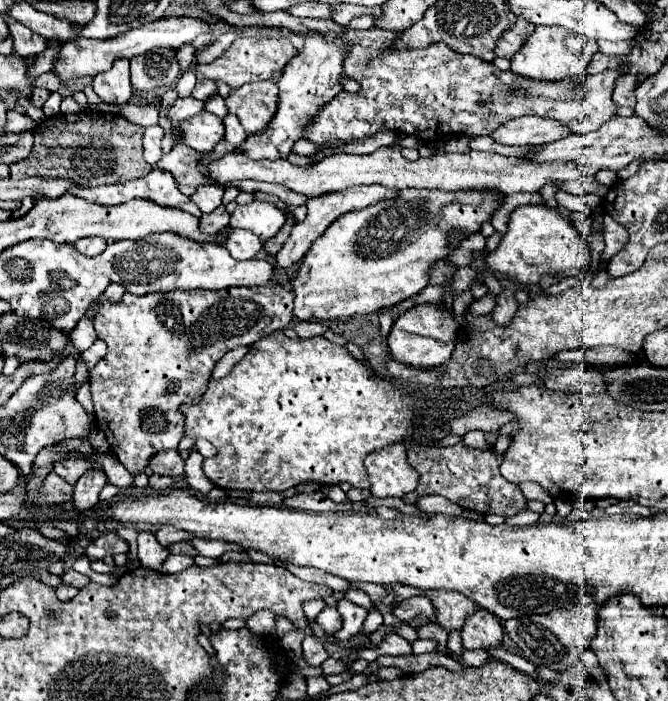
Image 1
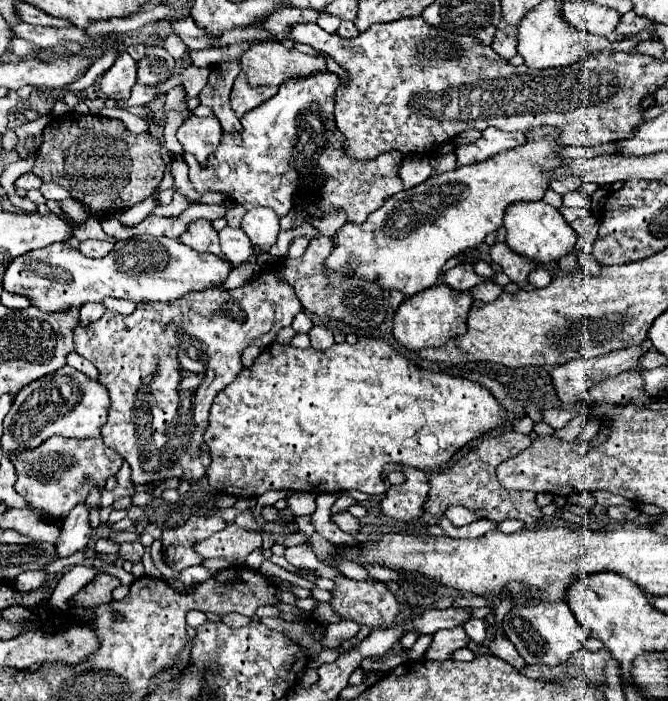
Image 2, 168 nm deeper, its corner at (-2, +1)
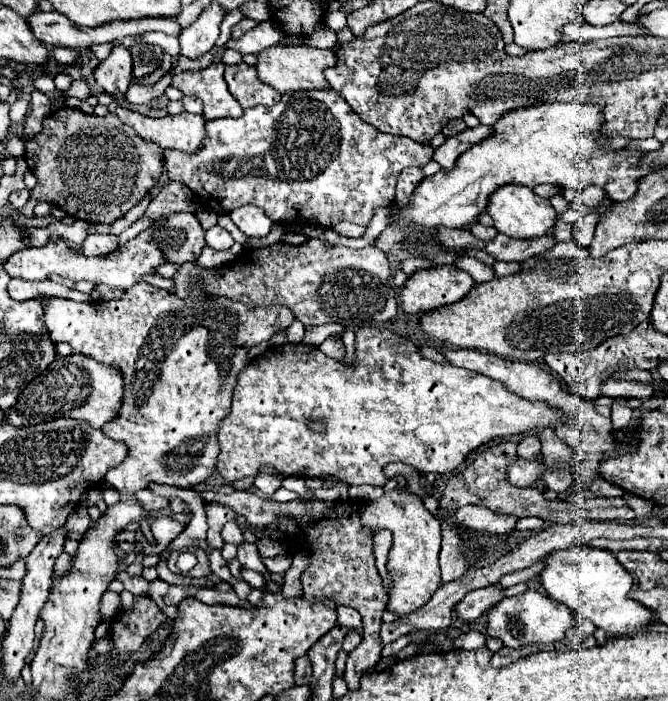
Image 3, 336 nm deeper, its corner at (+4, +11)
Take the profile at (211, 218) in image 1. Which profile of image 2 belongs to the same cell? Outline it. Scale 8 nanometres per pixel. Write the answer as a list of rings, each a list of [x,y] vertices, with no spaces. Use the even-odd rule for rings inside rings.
[[[210,220],[190,222],[186,234],[178,236],[178,240],[184,242],[186,246],[192,246],[192,250],[196,250],[196,252],[210,252],[210,254],[224,258],[220,244],[218,244],[218,232],[212,228]]]

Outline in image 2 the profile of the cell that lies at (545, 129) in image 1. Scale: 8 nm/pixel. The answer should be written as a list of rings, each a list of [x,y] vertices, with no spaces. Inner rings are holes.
[[[488,128],[482,132],[482,138],[456,148],[456,162],[458,166],[468,166],[474,162],[482,162],[486,158],[492,158],[494,154],[502,150],[516,148],[526,142],[526,136],[522,132],[504,132],[496,128]]]

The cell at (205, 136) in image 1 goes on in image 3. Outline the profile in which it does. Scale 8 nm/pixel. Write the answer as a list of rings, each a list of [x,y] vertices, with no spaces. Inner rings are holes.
[[[118,106],[116,114],[124,124],[132,126],[144,140],[152,140],[152,142],[160,144],[162,148],[194,152],[206,134],[204,114],[182,112],[176,116],[164,116],[164,118],[156,119],[142,116],[142,114],[122,108],[122,106]]]

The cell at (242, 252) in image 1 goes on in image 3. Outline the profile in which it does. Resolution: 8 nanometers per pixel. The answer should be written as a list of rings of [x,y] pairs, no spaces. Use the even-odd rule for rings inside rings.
[[[216,224],[206,232],[206,244],[214,250],[230,250],[230,246],[234,244],[234,238],[230,236],[228,230]]]

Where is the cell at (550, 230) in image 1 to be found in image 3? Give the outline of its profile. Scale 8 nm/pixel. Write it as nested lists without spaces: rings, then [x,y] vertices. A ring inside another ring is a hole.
[[[502,186],[494,196],[490,196],[490,204],[488,204],[488,214],[494,220],[494,228],[500,234],[506,234],[510,238],[538,238],[538,236],[546,236],[550,232],[550,228],[554,228],[556,224],[556,210],[550,204],[550,200],[544,200],[540,196],[536,196],[530,188],[526,186]]]

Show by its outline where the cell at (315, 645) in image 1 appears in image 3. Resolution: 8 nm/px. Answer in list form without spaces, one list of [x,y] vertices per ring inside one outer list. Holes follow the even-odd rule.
[[[338,606],[336,612],[338,612],[338,624],[340,626],[354,628],[354,630],[358,630],[362,626],[362,616],[354,608],[350,608],[350,606]]]

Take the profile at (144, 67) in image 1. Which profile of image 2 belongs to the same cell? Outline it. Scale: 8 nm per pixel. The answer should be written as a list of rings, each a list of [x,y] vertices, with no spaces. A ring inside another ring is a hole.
[[[148,46],[146,56],[138,62],[138,84],[156,86],[174,74],[174,58],[160,46]]]

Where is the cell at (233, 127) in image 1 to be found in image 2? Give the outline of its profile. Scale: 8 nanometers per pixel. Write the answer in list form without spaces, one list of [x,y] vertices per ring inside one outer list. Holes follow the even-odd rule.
[[[240,60],[220,62],[212,68],[206,86],[198,94],[198,100],[204,106],[212,108],[212,112],[220,120],[224,132],[238,132],[242,128],[240,120],[236,118],[236,114],[230,106],[230,90],[232,90],[232,84],[238,74],[240,74]]]

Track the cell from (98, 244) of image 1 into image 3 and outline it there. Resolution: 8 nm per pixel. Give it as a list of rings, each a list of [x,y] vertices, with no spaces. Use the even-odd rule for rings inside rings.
[[[88,234],[82,244],[84,256],[104,256],[118,246],[118,236],[114,234]]]

